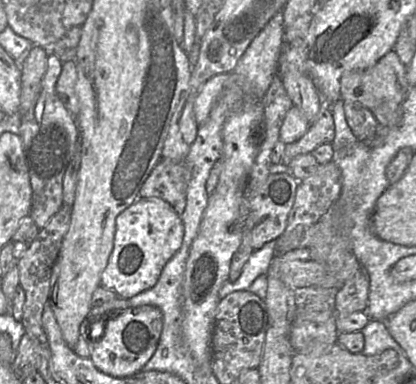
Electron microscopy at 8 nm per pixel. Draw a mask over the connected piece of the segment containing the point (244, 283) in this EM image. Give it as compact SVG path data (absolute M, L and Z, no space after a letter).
M276 240L267 242L262 248L254 250L244 265L240 277L234 281L226 281L219 290L223 299L234 291L248 290L253 281L260 275L267 274L273 257L276 255Z

